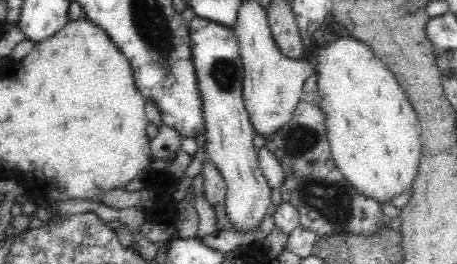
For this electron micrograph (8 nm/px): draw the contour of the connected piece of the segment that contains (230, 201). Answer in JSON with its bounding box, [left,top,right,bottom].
[189,16,271,230]

